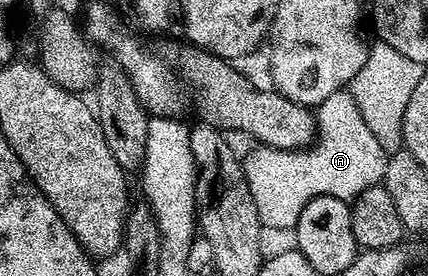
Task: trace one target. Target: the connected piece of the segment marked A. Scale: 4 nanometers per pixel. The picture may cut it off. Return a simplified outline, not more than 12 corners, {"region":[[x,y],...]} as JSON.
{"region":[[350,89],[317,108],[305,150],[242,159],[259,220],[294,231],[317,196],[380,185],[388,152]]}

